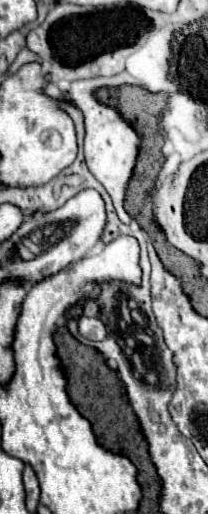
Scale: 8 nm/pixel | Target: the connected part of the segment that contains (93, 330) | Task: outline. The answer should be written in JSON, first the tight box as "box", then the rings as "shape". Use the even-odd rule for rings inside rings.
{"box":[77,317,107,341],"shape":[[[79,317],[77,329],[85,339],[91,339],[91,341],[103,341],[107,337],[105,325],[97,317]]]}

